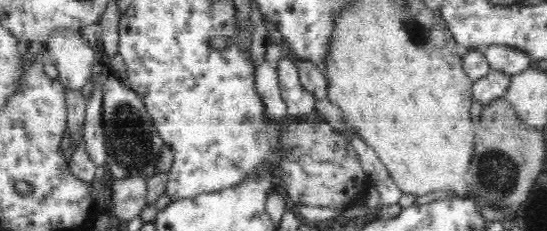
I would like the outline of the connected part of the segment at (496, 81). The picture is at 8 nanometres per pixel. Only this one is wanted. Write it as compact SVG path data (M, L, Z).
M491 67L488 75L476 80L472 86L472 96L481 106L491 106L493 102L502 102L510 85L509 73L497 71Z

